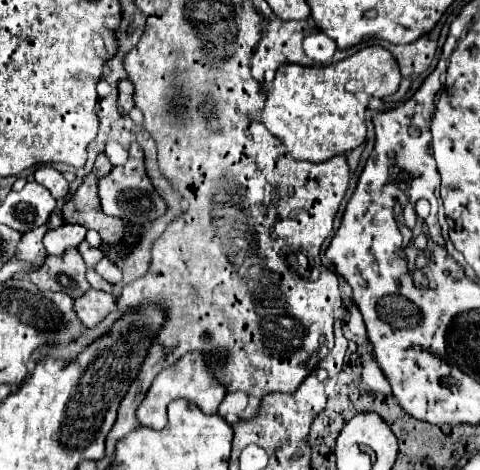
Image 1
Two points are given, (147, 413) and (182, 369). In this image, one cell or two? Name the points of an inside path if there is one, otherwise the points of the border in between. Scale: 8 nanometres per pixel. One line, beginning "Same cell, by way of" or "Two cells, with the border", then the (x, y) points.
Same cell, by way of (166, 388)

